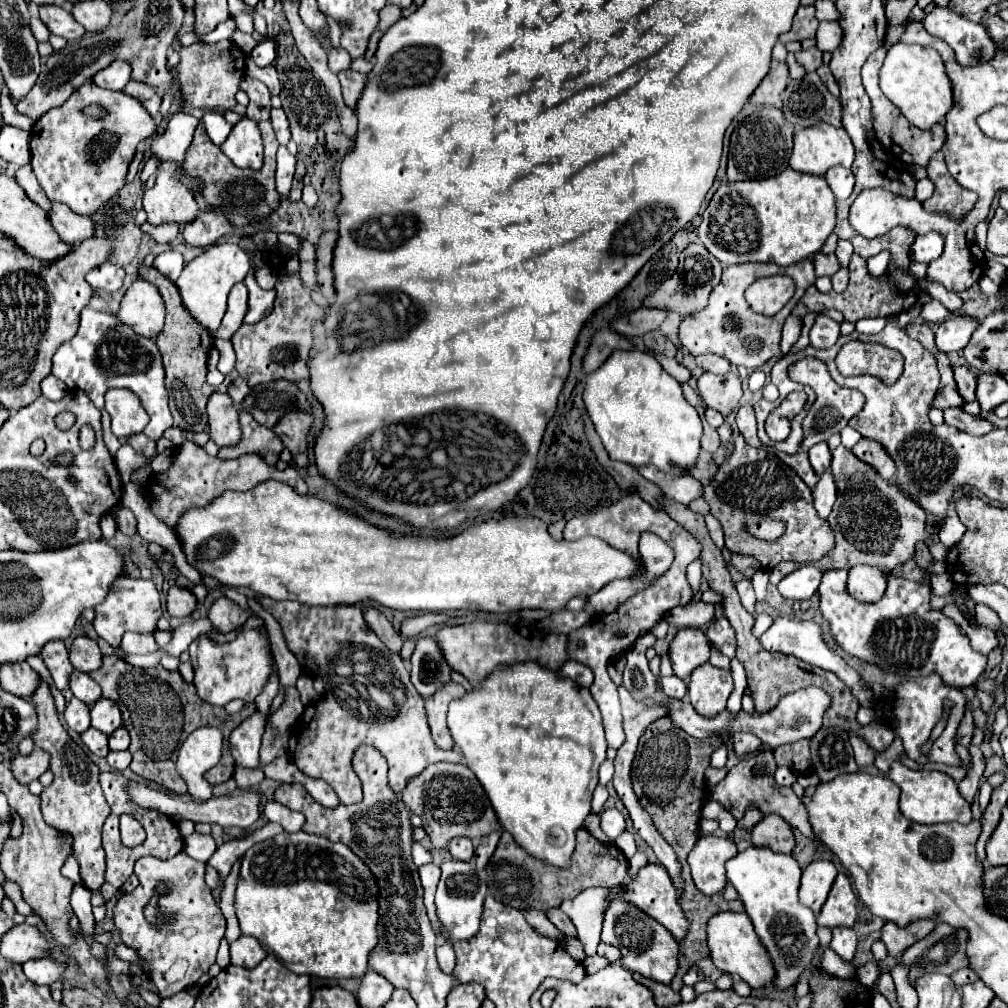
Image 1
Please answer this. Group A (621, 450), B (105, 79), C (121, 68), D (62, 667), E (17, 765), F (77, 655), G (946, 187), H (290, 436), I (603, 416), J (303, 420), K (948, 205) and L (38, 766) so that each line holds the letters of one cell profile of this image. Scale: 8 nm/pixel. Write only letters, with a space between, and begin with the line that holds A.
A I
B C
D
E L
F
G K
H J

